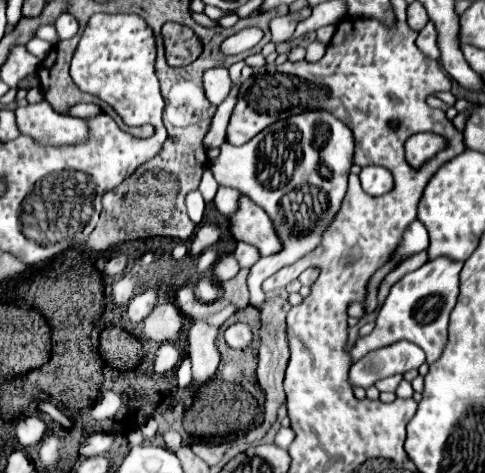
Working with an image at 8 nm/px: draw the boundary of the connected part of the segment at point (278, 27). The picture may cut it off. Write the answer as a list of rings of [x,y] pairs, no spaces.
[[[290,12],[286,16],[278,16],[274,20],[270,20],[270,32],[272,32],[272,42],[274,44],[280,44],[280,42],[286,42],[292,34],[294,34],[294,28],[296,24],[306,18],[306,12]]]

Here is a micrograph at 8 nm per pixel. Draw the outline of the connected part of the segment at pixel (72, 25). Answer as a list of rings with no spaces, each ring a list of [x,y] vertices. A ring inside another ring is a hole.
[[[62,14],[54,22],[54,28],[56,28],[56,34],[58,34],[58,42],[62,42],[62,40],[72,38],[78,32],[78,22],[70,14]]]

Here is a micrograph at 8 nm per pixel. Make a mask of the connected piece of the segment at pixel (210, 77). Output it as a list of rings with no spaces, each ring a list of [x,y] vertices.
[[[212,68],[207,70],[203,75],[203,85],[206,98],[212,104],[216,104],[216,106],[222,104],[224,98],[228,96],[228,92],[230,92],[230,86],[232,86],[228,68]]]

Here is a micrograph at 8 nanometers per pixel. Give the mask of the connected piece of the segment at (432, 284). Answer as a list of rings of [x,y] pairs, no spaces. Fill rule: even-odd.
[[[436,258],[436,260],[428,260],[422,268],[406,274],[400,282],[396,282],[384,306],[380,308],[376,328],[372,330],[372,334],[366,338],[358,338],[354,348],[350,350],[352,364],[372,350],[396,344],[400,340],[418,344],[426,352],[426,362],[434,364],[448,342],[448,316],[458,298],[460,270],[462,270],[462,262],[450,258]]]

